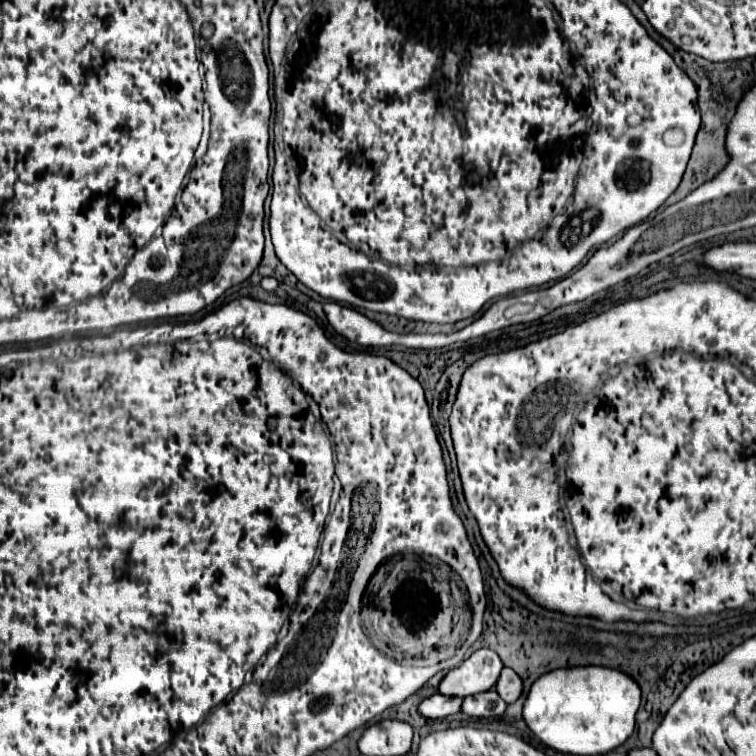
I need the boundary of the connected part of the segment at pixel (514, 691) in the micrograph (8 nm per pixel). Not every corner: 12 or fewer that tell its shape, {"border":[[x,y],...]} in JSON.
{"border":[[504,667],[496,691],[506,703],[522,695],[522,679]]}

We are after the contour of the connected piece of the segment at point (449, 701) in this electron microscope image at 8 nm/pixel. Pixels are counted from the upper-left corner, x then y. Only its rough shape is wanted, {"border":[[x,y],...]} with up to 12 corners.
{"border":[[440,693],[420,703],[420,713],[430,719],[458,713],[460,697]]}

